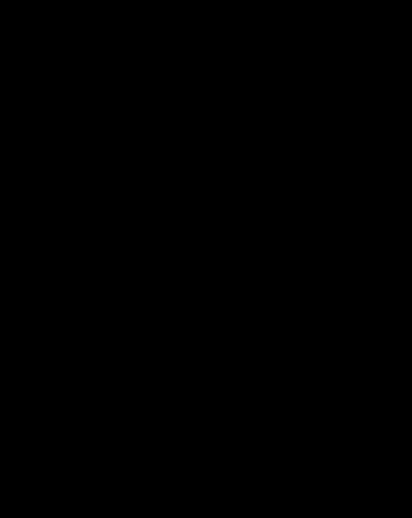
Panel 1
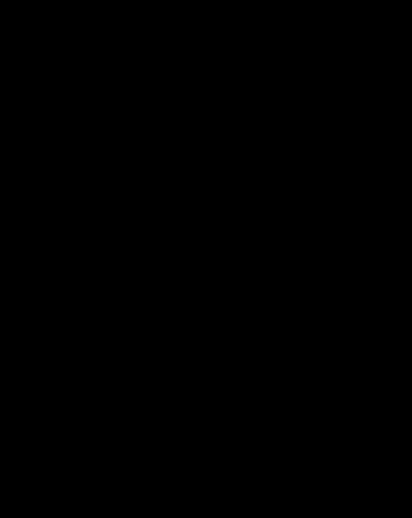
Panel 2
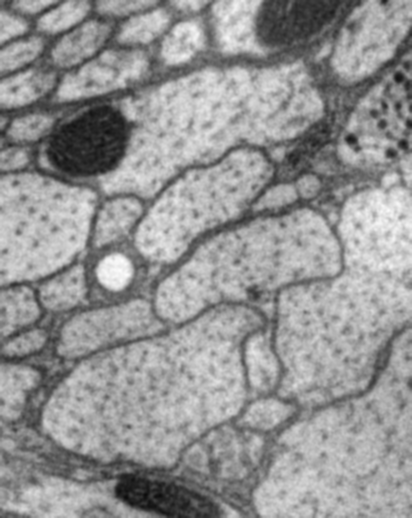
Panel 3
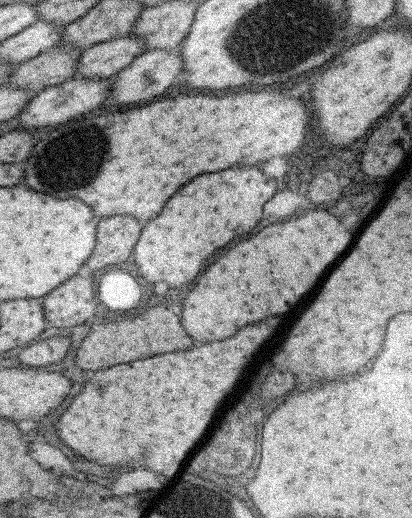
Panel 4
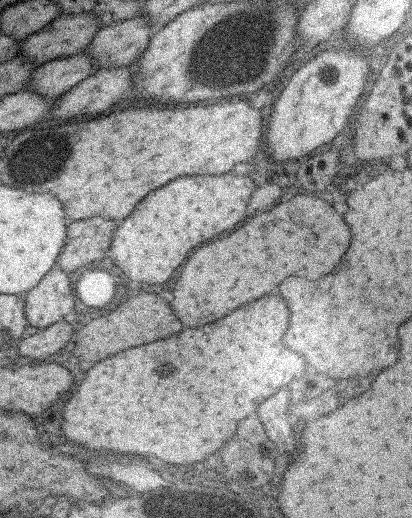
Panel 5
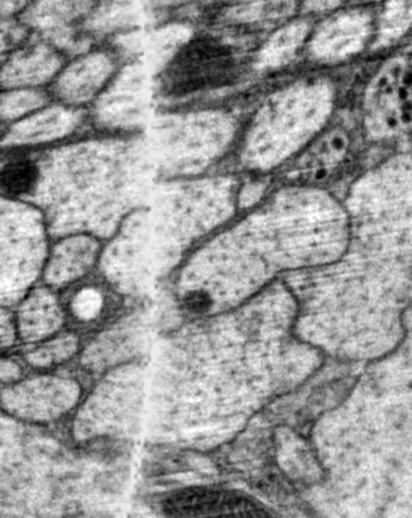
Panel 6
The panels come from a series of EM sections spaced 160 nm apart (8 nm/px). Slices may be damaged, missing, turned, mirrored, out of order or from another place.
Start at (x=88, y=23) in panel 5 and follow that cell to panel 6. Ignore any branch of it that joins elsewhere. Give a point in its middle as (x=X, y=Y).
(x=27, y=68)

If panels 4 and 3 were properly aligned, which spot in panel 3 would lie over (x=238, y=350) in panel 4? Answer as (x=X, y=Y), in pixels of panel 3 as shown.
(x=215, y=332)

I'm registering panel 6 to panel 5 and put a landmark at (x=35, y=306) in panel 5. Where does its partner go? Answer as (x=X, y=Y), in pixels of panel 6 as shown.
(x=35, y=315)

